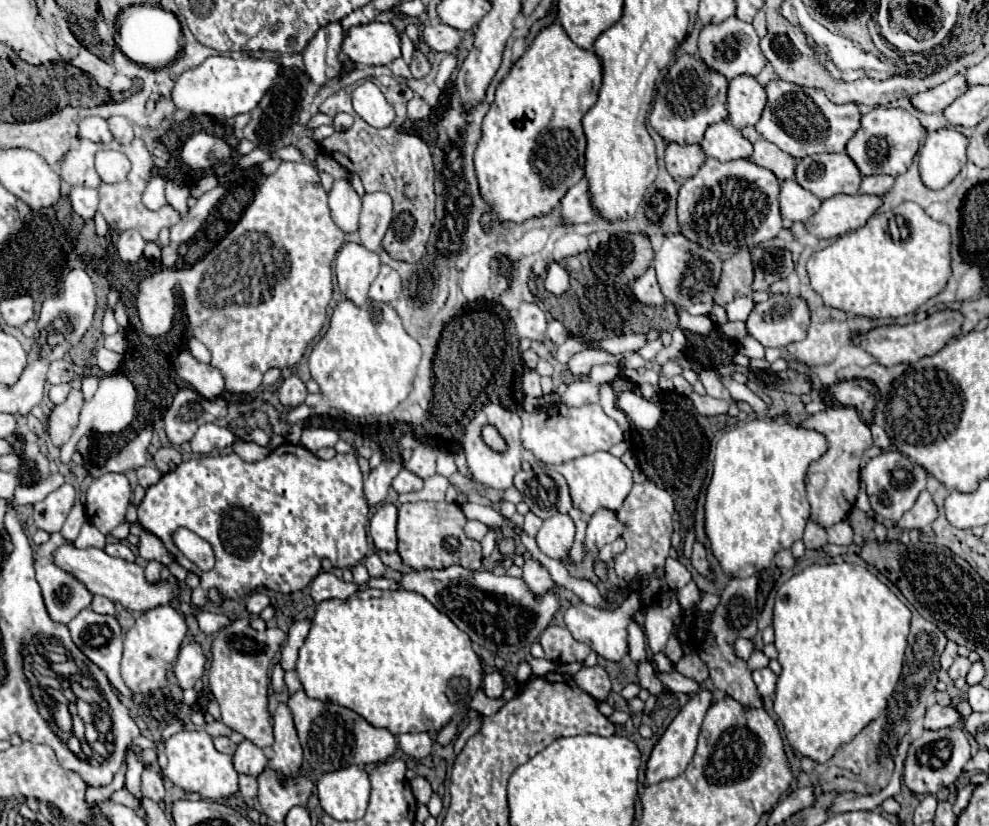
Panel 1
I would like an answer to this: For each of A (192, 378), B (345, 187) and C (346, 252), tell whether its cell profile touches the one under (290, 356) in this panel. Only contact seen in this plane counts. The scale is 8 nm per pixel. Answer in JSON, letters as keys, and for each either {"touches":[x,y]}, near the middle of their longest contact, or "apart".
{"A":{"touches":[220,374]},"B":{"touches":[332,218]},"C":{"touches":[335,258]}}

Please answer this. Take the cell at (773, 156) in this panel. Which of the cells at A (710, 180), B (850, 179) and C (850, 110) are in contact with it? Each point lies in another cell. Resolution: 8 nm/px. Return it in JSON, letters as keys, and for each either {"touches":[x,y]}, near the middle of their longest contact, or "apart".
{"A":{"touches":[765,168]},"B":{"touches":[794,169]},"C":{"touches":[779,148]}}

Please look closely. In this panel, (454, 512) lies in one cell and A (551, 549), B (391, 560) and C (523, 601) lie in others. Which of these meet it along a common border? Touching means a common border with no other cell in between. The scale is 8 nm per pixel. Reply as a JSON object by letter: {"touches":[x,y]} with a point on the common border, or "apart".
{"A":"apart","B":{"touches":[402,560]},"C":{"touches":[445,568]}}

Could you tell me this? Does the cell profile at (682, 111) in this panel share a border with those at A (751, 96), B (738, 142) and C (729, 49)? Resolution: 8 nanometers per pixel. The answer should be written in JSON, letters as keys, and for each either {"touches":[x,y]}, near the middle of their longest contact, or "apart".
{"A":{"touches":[726,99]},"B":{"touches":[709,126]},"C":{"touches":[711,69]}}

